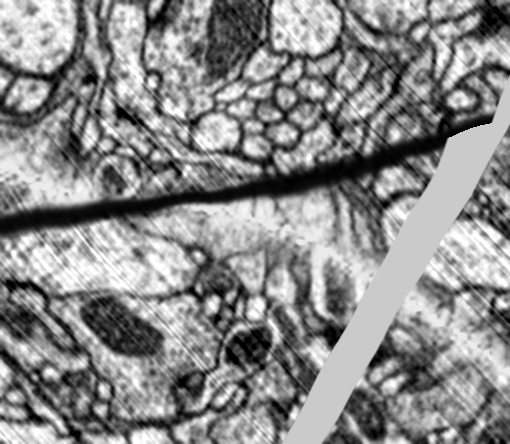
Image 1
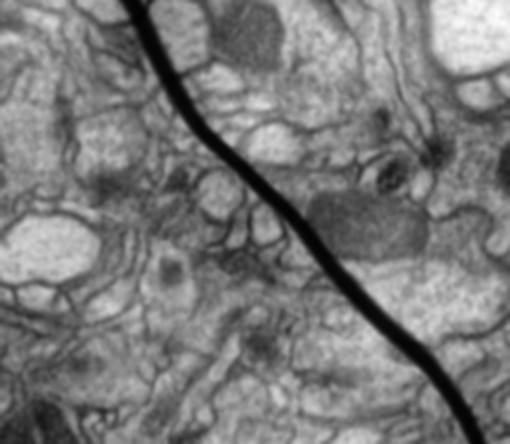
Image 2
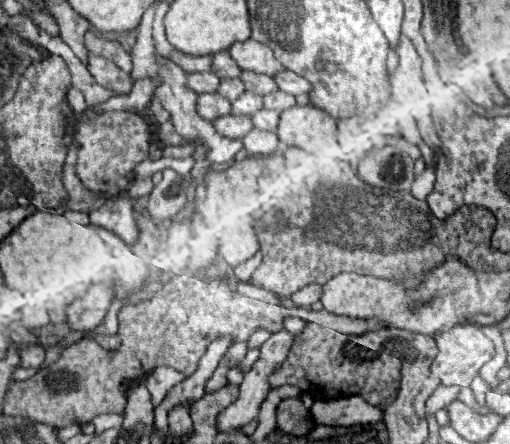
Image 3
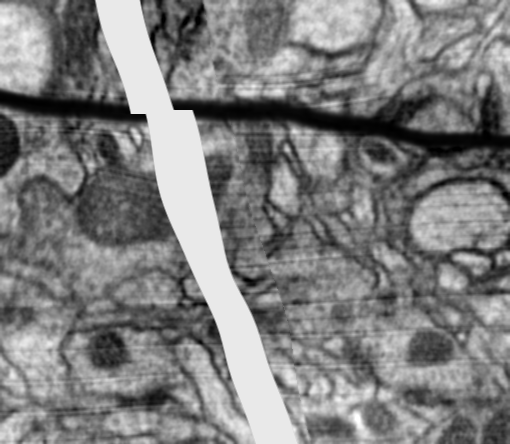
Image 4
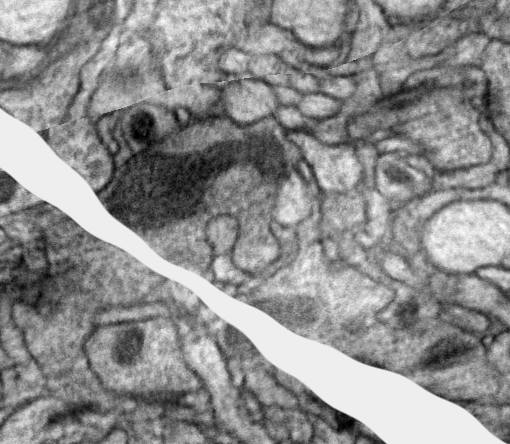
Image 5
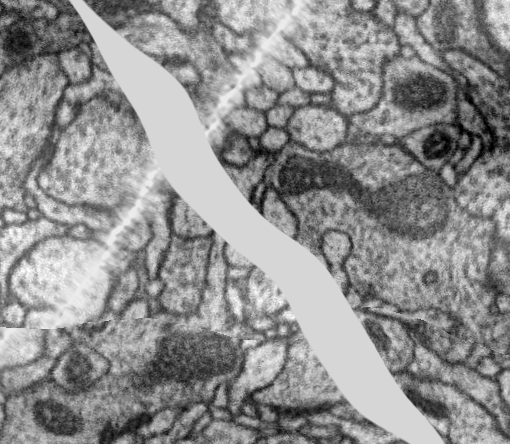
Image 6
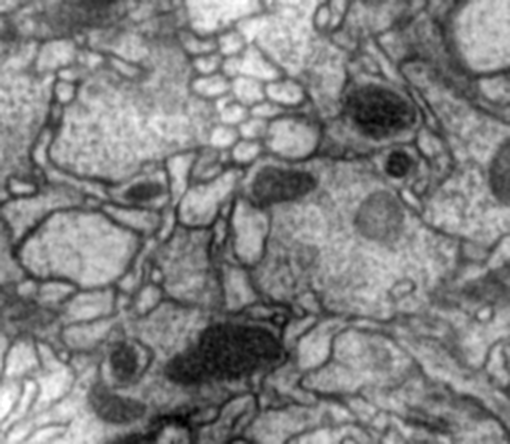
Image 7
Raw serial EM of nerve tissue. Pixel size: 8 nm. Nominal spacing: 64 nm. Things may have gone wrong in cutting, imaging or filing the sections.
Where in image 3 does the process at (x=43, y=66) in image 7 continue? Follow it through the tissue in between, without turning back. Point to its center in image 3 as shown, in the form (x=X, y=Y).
(x=105, y=73)

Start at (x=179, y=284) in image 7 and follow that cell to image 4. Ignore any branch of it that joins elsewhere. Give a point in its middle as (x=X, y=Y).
(x=335, y=196)

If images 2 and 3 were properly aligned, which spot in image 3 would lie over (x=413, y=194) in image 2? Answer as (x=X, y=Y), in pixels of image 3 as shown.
(x=414, y=191)

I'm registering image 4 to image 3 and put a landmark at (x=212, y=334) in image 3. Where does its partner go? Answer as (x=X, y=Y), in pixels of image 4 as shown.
(x=289, y=301)

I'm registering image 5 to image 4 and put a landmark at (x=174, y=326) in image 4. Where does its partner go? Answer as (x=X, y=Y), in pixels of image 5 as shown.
(x=192, y=324)

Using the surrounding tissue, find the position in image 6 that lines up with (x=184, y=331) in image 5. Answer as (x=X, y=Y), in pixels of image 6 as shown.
(x=281, y=351)

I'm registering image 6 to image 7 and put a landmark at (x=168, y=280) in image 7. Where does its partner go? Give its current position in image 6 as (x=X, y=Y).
(x=164, y=292)

